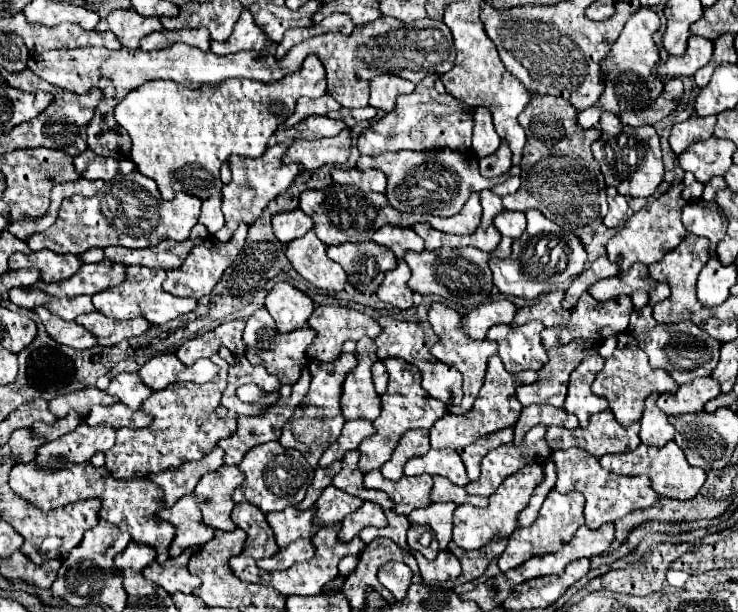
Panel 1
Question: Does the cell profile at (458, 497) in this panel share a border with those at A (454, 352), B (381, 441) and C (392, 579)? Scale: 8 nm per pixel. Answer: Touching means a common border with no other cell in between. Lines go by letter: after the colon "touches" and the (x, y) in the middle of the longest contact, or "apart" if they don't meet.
A: apart
B: apart
C: apart

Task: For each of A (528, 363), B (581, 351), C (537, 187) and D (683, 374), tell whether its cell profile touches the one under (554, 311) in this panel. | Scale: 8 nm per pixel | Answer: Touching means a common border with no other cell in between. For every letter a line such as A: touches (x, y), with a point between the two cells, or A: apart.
A: touches (520, 324)
B: apart
C: apart
D: apart

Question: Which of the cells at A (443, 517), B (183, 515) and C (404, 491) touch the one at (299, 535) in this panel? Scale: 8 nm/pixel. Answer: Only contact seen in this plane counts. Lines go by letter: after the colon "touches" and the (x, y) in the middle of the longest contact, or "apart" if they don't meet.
A: apart
B: apart
C: apart

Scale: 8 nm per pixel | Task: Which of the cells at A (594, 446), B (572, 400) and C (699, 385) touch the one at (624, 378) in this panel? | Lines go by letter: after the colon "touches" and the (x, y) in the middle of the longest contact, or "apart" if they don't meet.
A: touches (619, 421)
B: touches (592, 384)
C: touches (669, 393)

